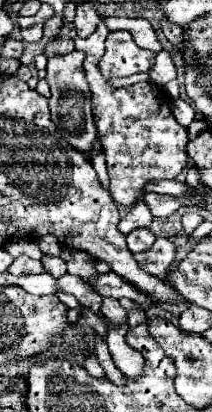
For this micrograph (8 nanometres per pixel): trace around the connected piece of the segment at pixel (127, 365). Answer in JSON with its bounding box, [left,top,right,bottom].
[108,322,144,380]

